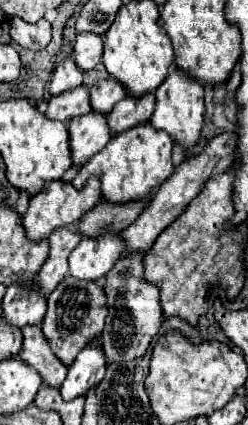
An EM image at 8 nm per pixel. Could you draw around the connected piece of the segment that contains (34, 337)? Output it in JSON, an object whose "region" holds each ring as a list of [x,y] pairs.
{"region":[[[40,326],[22,328],[22,336],[24,336],[24,342],[18,356],[24,358],[26,364],[32,366],[42,376],[44,386],[60,388],[60,384],[66,378],[66,366],[50,350],[48,340],[44,338]]]}

